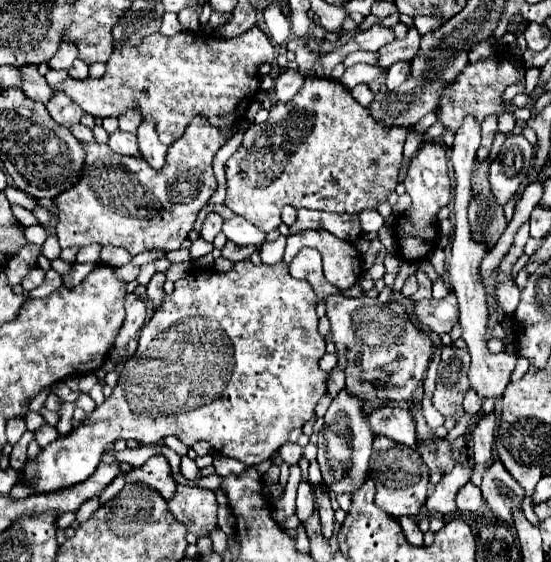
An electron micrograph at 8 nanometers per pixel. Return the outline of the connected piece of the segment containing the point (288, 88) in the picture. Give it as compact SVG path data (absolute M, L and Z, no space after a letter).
M285 70L277 76L273 92L277 102L289 102L297 90L303 86L303 78L297 70Z

